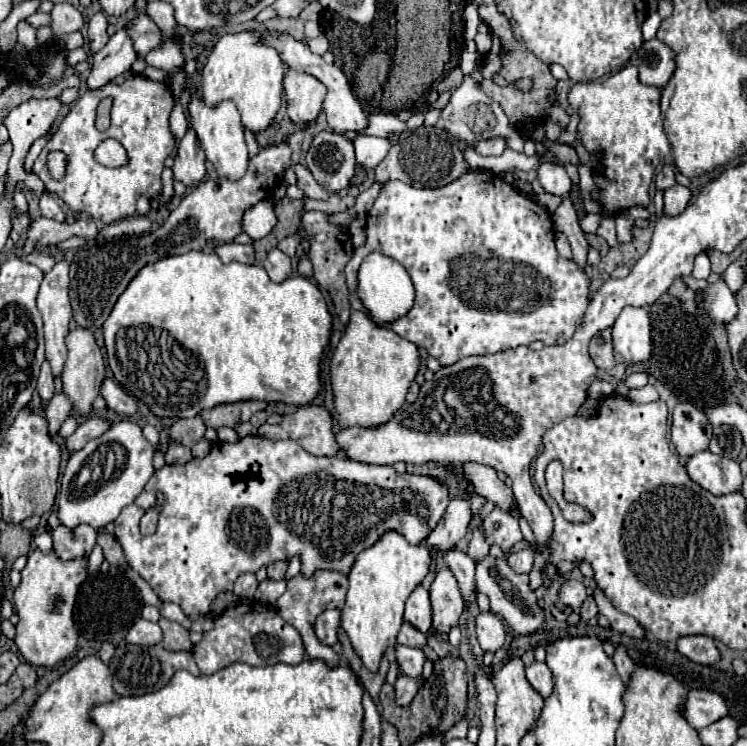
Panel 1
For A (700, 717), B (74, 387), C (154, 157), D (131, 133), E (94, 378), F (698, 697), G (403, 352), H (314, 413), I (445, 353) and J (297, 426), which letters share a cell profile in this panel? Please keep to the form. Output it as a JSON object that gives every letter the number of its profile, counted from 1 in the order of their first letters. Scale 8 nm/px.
{"A":1,"B":2,"C":3,"D":3,"E":2,"F":1,"G":4,"H":5,"I":6,"J":5}

